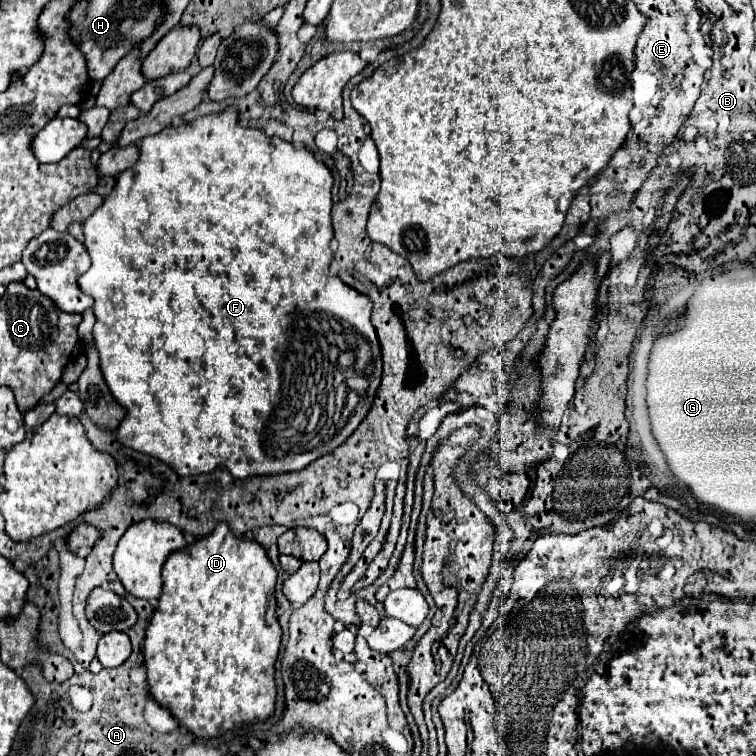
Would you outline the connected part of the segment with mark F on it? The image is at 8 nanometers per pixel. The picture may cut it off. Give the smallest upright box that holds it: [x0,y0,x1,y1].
[78,109,382,479]

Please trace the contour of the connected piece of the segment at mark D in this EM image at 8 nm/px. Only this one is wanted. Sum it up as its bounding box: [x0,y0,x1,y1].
[142,523,282,739]

